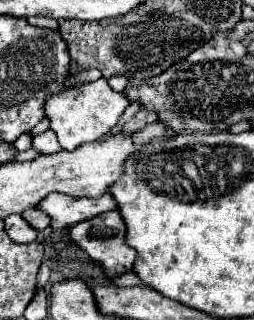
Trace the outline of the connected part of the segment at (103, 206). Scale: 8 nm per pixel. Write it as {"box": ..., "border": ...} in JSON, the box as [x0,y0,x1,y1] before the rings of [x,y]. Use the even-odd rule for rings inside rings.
{"box":[39,193,117,229],"border":[[[63,193],[47,195],[39,207],[51,217],[51,227],[61,229],[65,225],[75,225],[79,221],[87,221],[91,217],[109,213],[117,209],[117,201],[113,195],[105,193],[101,197],[71,197]]]}

